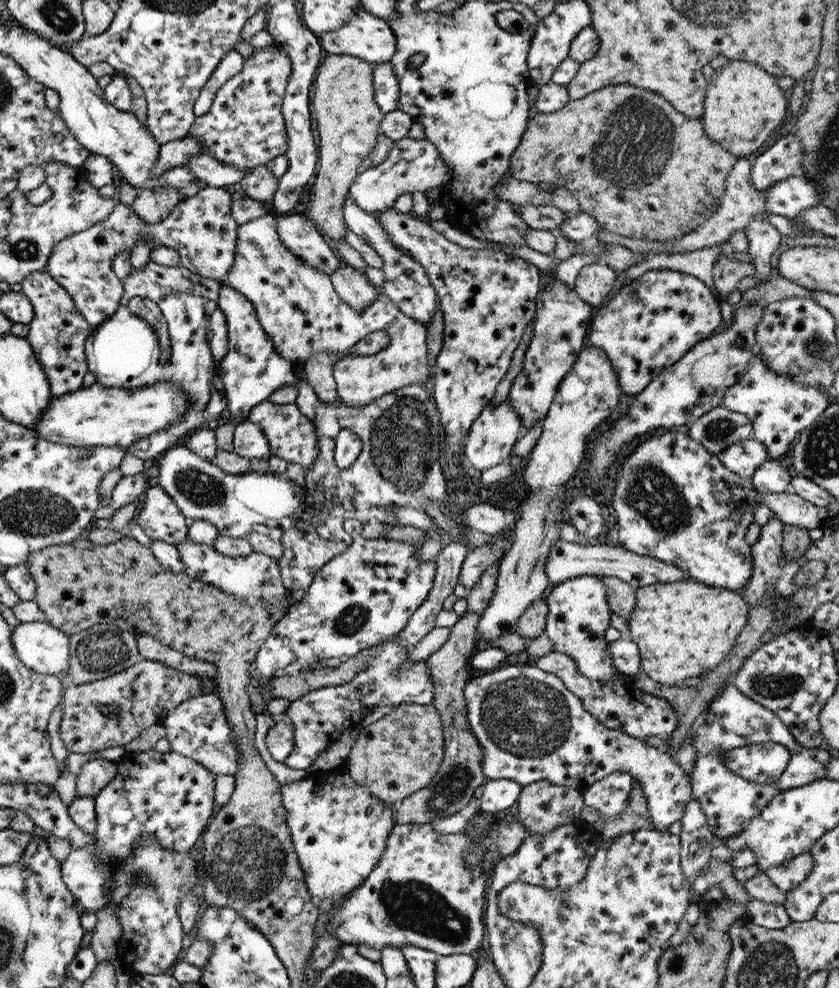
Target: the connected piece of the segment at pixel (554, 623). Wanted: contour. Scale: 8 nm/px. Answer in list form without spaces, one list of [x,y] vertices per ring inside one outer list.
[[[584,575],[552,585],[545,596],[548,616],[544,635],[552,639],[553,650],[574,659],[581,675],[609,685],[620,672],[614,668],[607,652],[606,630],[610,628],[611,610],[607,590],[600,576]]]

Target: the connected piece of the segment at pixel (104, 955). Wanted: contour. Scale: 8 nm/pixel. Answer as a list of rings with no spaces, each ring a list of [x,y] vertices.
[[[121,902],[112,903],[108,907],[94,911],[97,923],[92,930],[89,946],[94,951],[98,963],[110,963],[117,958],[117,944],[121,935],[121,926],[115,910],[119,909]]]

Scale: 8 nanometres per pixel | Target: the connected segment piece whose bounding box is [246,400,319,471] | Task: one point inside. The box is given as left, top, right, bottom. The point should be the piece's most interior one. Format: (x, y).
(291, 435)

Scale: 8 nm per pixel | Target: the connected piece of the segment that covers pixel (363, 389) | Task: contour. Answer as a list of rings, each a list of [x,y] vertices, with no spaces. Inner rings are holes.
[[[273,213],[238,225],[234,262],[222,284],[240,292],[252,302],[258,322],[272,339],[277,353],[286,360],[302,368],[305,359],[313,354],[335,354],[337,359],[333,364],[333,377],[339,399],[346,406],[366,406],[403,386],[429,384],[431,381],[432,372],[427,363],[427,327],[404,314],[381,290],[367,309],[361,313],[354,310],[333,290],[328,273],[306,264],[283,245],[277,231],[277,216]],[[376,330],[384,330],[388,334],[387,346],[372,355],[356,354],[354,346]]]

